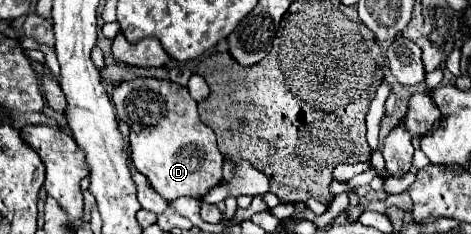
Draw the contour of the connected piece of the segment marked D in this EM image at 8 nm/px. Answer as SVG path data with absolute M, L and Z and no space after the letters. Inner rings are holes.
M133 79L115 87L113 105L117 117L131 127L131 147L133 147L133 163L139 173L143 173L153 189L165 199L177 199L183 195L203 199L215 185L221 183L221 163L223 157L215 143L215 133L207 127L197 113L197 101L187 93L187 87L179 87L173 81L165 79Z

